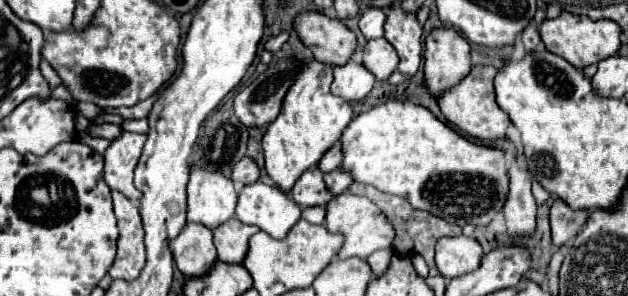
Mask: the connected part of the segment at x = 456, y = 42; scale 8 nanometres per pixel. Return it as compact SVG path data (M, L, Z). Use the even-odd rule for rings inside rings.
M454 28L432 30L424 44L424 84L432 96L440 96L472 70L470 46Z

